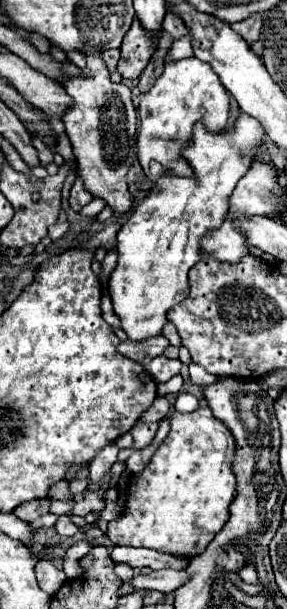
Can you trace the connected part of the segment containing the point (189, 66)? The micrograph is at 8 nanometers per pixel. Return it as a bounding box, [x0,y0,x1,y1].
[137,57,229,181]

